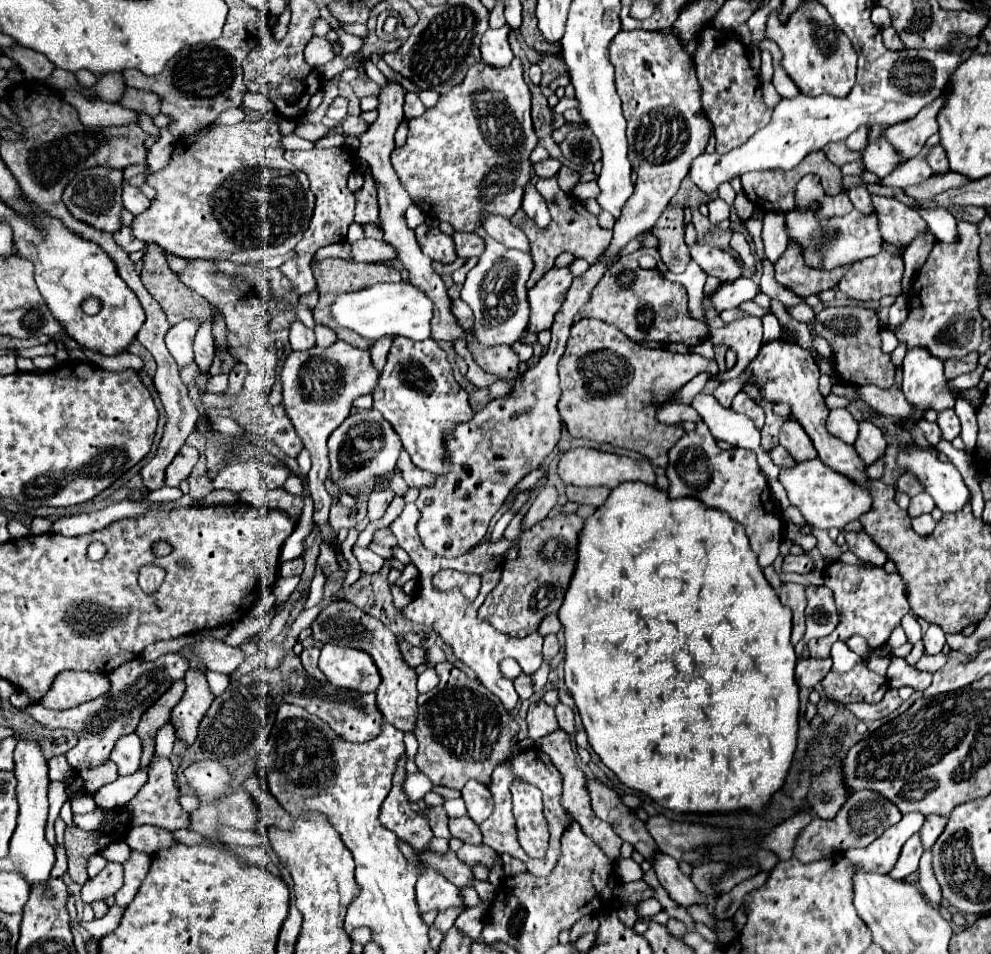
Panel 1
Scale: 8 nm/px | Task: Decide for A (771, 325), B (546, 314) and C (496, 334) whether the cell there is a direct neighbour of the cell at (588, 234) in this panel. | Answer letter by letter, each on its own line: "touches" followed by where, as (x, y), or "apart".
A: apart
B: touches (541, 276)
C: touches (533, 269)

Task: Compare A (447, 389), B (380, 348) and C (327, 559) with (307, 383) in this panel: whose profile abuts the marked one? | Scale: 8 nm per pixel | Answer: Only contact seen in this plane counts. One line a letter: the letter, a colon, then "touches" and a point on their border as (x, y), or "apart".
A: touches (376, 383)
B: touches (372, 363)
C: touches (329, 545)

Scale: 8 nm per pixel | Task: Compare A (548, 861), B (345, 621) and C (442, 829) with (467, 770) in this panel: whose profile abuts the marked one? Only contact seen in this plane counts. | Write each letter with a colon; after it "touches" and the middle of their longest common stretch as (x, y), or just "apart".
A: touches (499, 764)
B: touches (417, 712)
C: apart

